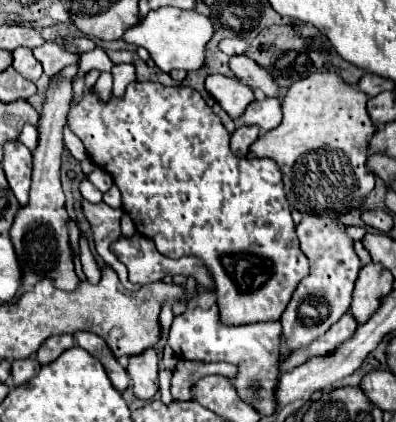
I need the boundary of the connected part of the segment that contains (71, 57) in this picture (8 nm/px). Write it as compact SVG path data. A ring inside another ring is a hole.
M45 42L43 46L33 50L35 58L43 64L43 70L47 76L55 76L59 74L65 66L79 62L77 54L69 54L67 50L63 50L61 46L57 46L55 42Z

